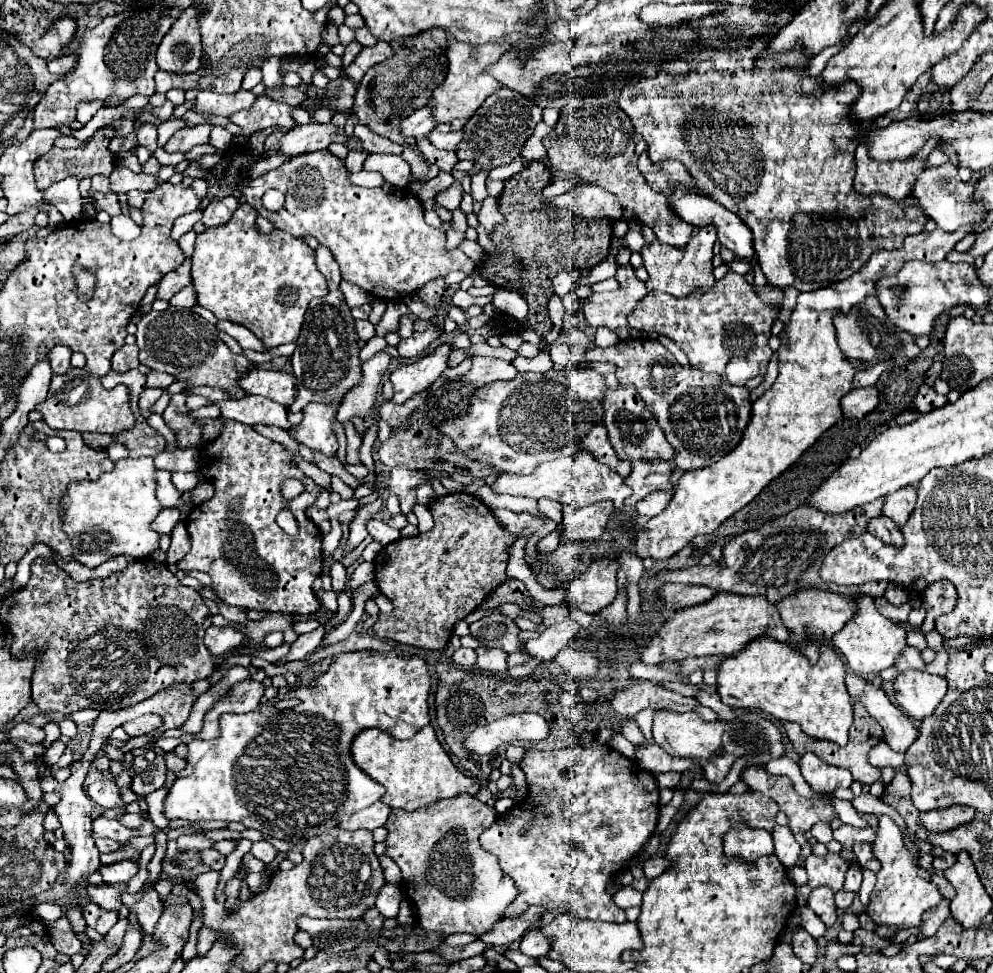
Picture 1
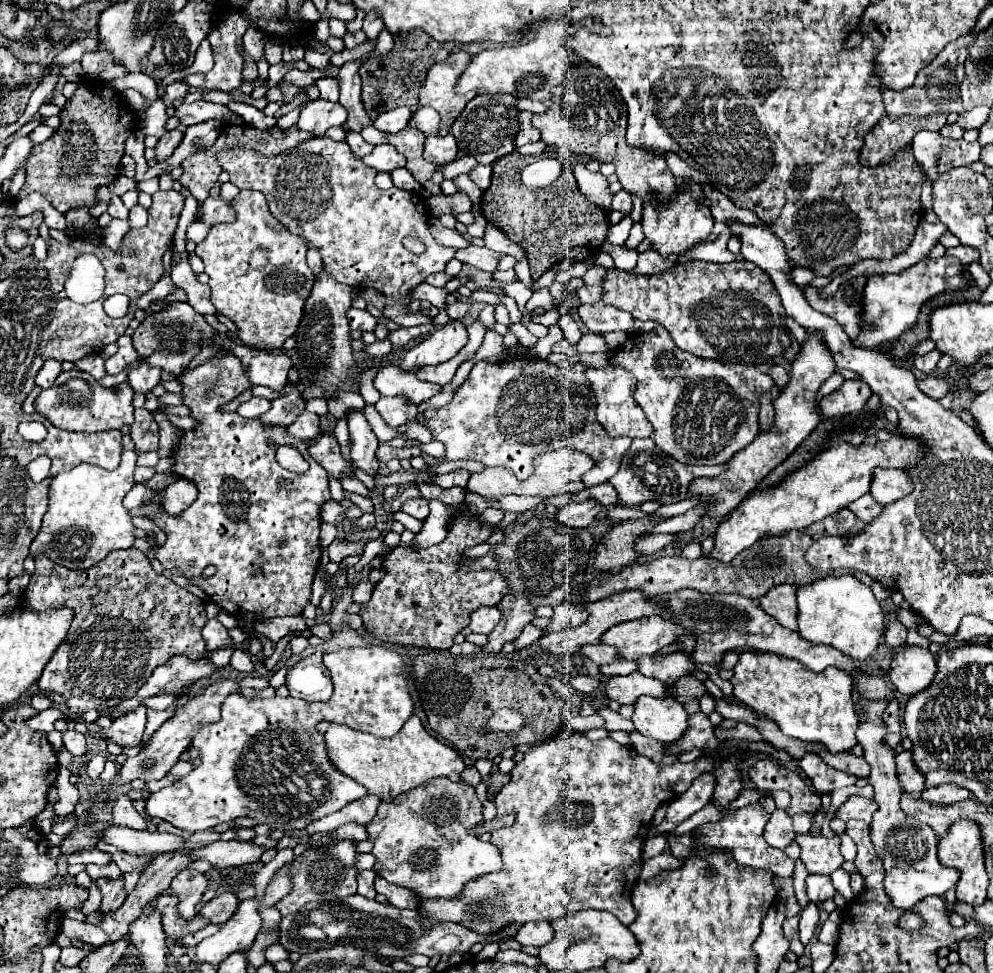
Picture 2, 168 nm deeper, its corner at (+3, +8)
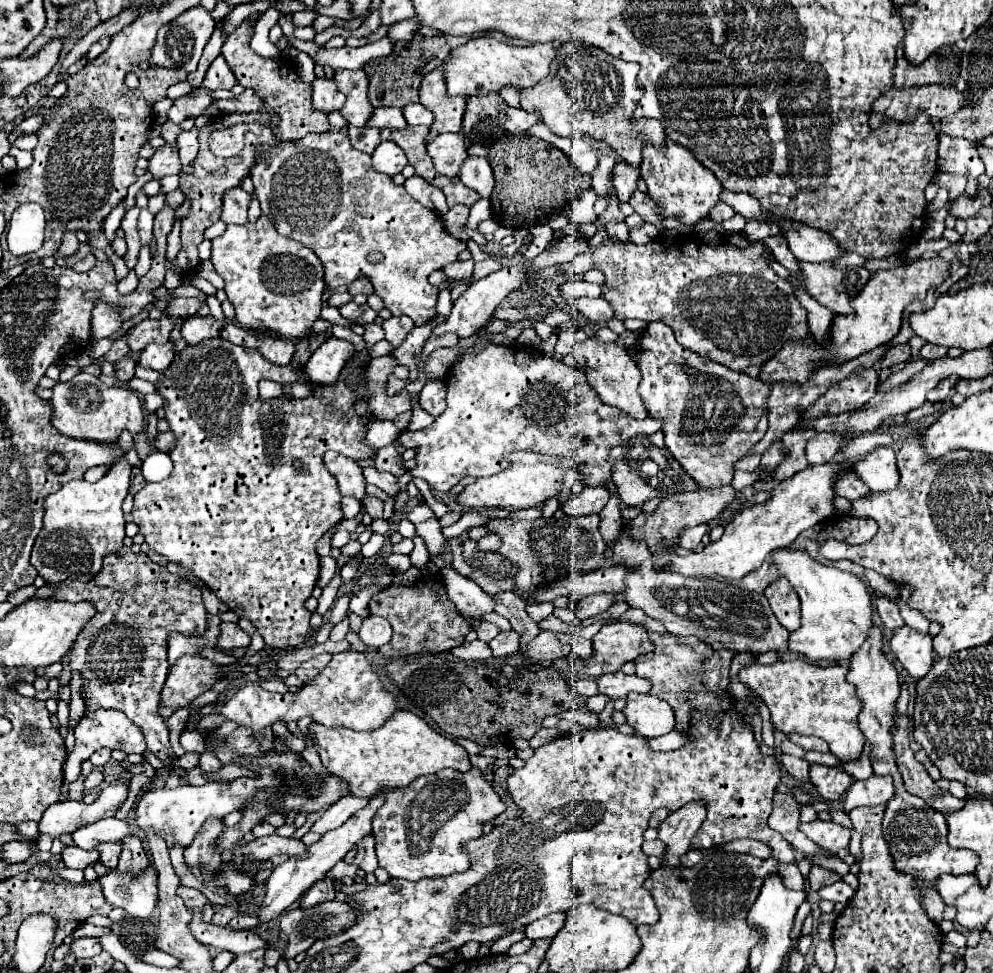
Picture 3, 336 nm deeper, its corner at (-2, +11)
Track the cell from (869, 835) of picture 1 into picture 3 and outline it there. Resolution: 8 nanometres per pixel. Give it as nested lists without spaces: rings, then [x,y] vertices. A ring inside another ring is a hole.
[[[872,775],[866,781],[856,781],[846,799],[844,799],[844,811],[848,813],[854,807],[874,807],[874,805],[886,805],[890,801],[890,797],[894,797],[894,783],[890,781],[890,777],[878,777]]]

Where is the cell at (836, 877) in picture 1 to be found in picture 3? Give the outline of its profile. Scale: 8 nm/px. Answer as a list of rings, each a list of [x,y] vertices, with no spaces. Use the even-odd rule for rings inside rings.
[[[814,819],[810,823],[800,823],[800,831],[830,853],[838,853],[850,843],[850,831],[834,821]]]

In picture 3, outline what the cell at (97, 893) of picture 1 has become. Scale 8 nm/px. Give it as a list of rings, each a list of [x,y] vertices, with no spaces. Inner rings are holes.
[[[102,843],[102,845],[96,845],[96,851],[100,853],[100,861],[108,869],[114,869],[116,867],[118,857],[120,857],[120,845],[118,843]]]

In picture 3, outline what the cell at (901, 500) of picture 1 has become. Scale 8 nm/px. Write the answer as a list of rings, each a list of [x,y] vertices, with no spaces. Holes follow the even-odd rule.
[[[878,447],[852,465],[852,471],[874,491],[892,491],[898,485],[896,455],[892,447]]]

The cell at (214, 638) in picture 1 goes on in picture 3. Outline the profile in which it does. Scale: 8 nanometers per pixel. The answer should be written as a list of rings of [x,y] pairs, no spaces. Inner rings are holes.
[[[236,623],[220,625],[220,635],[218,635],[220,649],[238,649],[238,647],[248,647],[248,645],[250,645],[248,633],[244,633]]]

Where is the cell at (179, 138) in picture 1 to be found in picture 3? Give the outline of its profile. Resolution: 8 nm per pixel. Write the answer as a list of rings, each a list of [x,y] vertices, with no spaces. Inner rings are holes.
[[[176,143],[172,145],[164,145],[160,149],[156,149],[156,153],[150,157],[150,165],[148,171],[152,173],[152,177],[158,181],[166,175],[178,175],[182,171],[180,161],[178,161],[178,147]]]

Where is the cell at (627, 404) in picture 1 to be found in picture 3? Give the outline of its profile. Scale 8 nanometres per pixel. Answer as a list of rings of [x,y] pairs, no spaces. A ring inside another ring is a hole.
[[[590,335],[586,341],[582,341],[580,345],[574,347],[572,357],[576,361],[576,369],[586,371],[588,383],[596,389],[602,403],[618,407],[636,419],[644,419],[648,415],[648,411],[638,395],[638,383],[640,383],[638,367],[622,343],[618,343],[618,341],[604,343],[600,339],[596,339],[596,335]]]

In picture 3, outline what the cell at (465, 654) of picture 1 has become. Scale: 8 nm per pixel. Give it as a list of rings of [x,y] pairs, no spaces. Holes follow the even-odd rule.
[[[472,641],[472,643],[462,643],[460,647],[452,649],[452,655],[462,659],[462,661],[482,661],[482,659],[490,659],[492,657],[492,651],[488,647],[488,643],[484,641]]]

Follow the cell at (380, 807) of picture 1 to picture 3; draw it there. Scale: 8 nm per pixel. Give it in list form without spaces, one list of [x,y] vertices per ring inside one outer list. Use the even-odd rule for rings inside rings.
[[[346,795],[342,797],[342,801],[336,801],[334,805],[330,805],[330,809],[326,809],[326,813],[312,825],[310,831],[314,833],[328,833],[336,827],[340,827],[348,817],[352,817],[356,811],[364,809],[364,805],[368,803],[368,799],[358,799],[358,797],[352,797],[352,795]]]

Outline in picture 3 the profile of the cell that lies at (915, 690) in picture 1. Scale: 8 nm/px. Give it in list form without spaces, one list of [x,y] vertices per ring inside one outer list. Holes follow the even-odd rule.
[[[904,625],[900,629],[894,629],[890,647],[892,647],[892,653],[900,659],[902,667],[916,679],[922,679],[934,663],[930,633],[920,633]]]

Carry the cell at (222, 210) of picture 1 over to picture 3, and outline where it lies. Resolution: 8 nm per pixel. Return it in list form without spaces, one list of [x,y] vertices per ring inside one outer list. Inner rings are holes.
[[[234,187],[224,195],[224,209],[222,209],[222,221],[240,225],[248,221],[248,207],[250,207],[252,195],[246,193],[242,187]]]

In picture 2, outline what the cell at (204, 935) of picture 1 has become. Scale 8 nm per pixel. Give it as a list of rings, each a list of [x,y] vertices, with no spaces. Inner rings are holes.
[[[227,890],[215,896],[213,900],[209,900],[207,904],[203,904],[199,910],[199,916],[209,920],[209,924],[225,924],[235,914],[237,906],[239,906],[237,896],[231,890]]]

